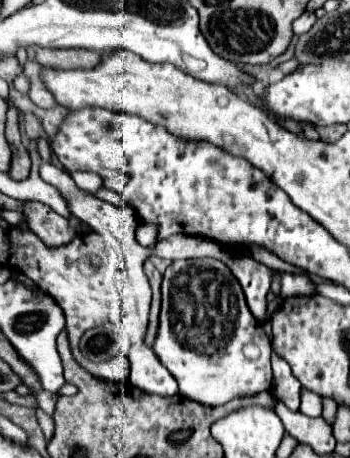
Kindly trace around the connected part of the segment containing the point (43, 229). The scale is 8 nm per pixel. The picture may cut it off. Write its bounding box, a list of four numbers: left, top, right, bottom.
[23,202,77,248]

